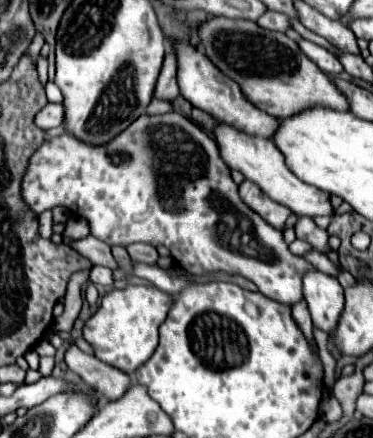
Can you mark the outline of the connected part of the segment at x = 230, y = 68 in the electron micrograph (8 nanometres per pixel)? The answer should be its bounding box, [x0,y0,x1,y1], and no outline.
[198,17,348,117]

